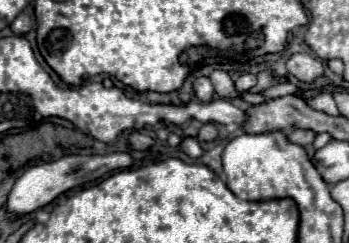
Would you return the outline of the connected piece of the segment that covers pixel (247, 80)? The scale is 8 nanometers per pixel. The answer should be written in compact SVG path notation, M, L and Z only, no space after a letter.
M242 73L242 75L234 81L236 91L250 91L254 85L256 85L256 75L252 75L252 73Z

